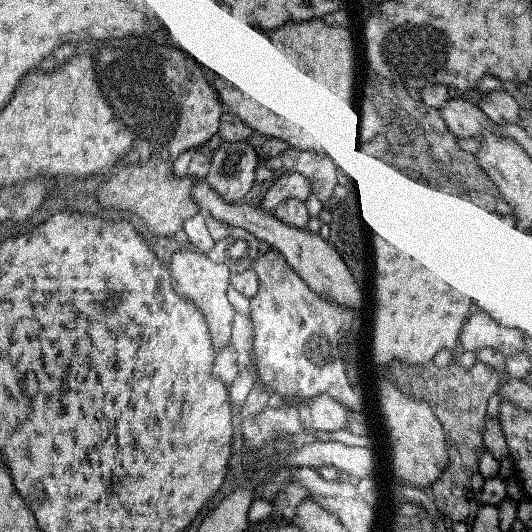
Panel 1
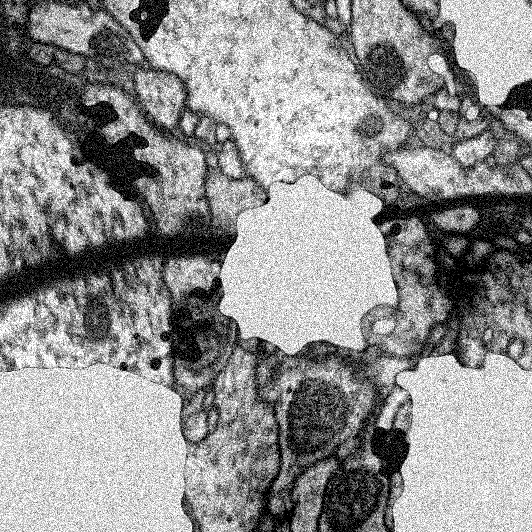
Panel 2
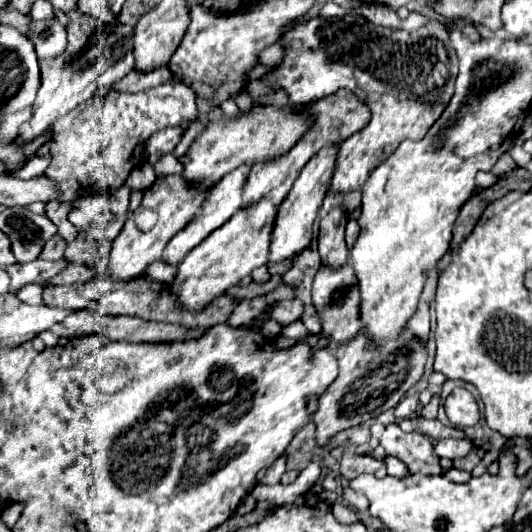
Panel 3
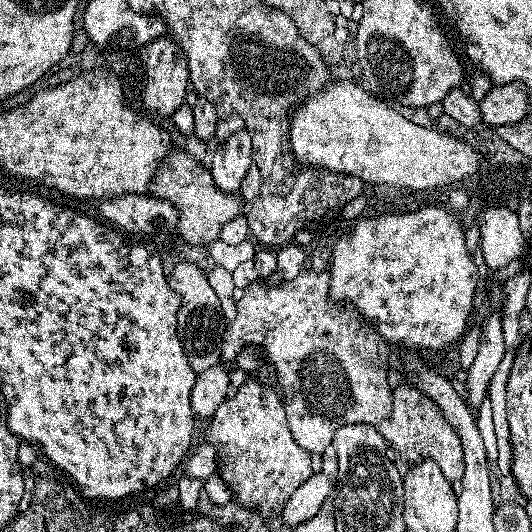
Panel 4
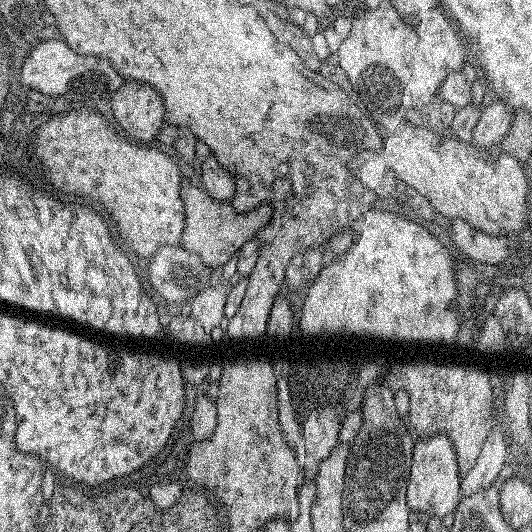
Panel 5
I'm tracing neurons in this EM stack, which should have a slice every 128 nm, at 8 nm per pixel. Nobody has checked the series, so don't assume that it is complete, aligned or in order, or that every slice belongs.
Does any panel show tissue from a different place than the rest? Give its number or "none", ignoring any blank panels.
3

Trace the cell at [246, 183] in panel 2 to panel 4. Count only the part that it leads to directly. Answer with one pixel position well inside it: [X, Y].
[204, 212]

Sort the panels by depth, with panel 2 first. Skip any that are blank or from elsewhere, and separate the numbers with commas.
2, 5, 4, 1

